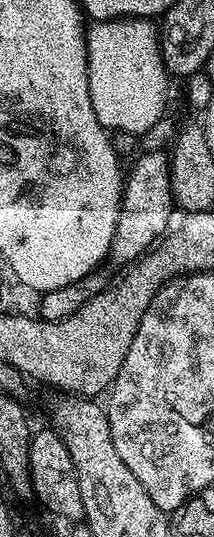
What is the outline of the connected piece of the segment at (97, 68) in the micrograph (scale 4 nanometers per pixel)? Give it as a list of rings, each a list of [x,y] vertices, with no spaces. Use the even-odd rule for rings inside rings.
[[[101,19],[86,31],[88,45],[88,88],[90,101],[98,121],[109,132],[125,131],[128,135],[143,136],[160,119],[165,118],[170,76],[160,56],[158,27],[152,19]]]

